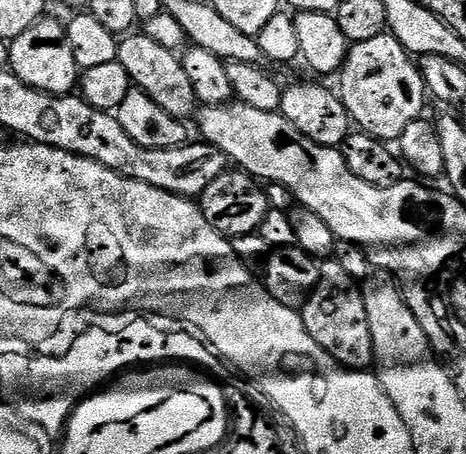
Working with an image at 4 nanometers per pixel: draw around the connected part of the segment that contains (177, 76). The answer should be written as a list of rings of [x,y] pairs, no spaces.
[[[132,33],[121,38],[118,43],[118,62],[132,78],[131,86],[138,91],[144,91],[150,101],[155,101],[160,108],[166,109],[170,117],[187,120],[188,115],[195,116],[198,104],[194,97],[194,89],[186,77],[186,69],[181,56],[170,49],[162,49],[158,41],[150,41],[142,33]]]

